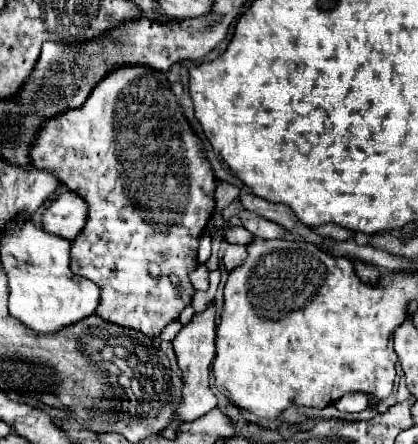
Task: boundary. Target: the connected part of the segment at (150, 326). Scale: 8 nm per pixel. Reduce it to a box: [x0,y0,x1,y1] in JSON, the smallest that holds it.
[30,66,216,338]

